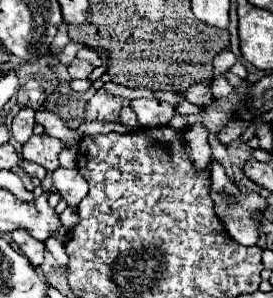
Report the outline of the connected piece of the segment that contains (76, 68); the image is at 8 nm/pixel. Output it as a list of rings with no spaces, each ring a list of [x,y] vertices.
[[[73,59],[71,67],[69,67],[69,75],[73,79],[87,79],[91,75],[91,71],[95,69],[95,65],[91,61],[83,61],[83,59]]]

